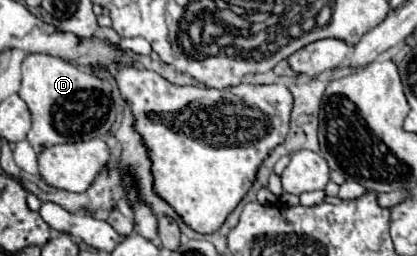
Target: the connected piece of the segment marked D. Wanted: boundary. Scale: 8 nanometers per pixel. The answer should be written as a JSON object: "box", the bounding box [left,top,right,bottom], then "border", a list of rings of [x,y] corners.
{"box":[19,53,115,153],"border":[[[29,53],[23,59],[21,69],[23,81],[19,97],[27,103],[33,121],[27,141],[37,153],[51,145],[87,141],[109,133],[115,123],[115,111],[111,109],[111,93],[105,91],[101,77],[85,67],[45,53]]]}

